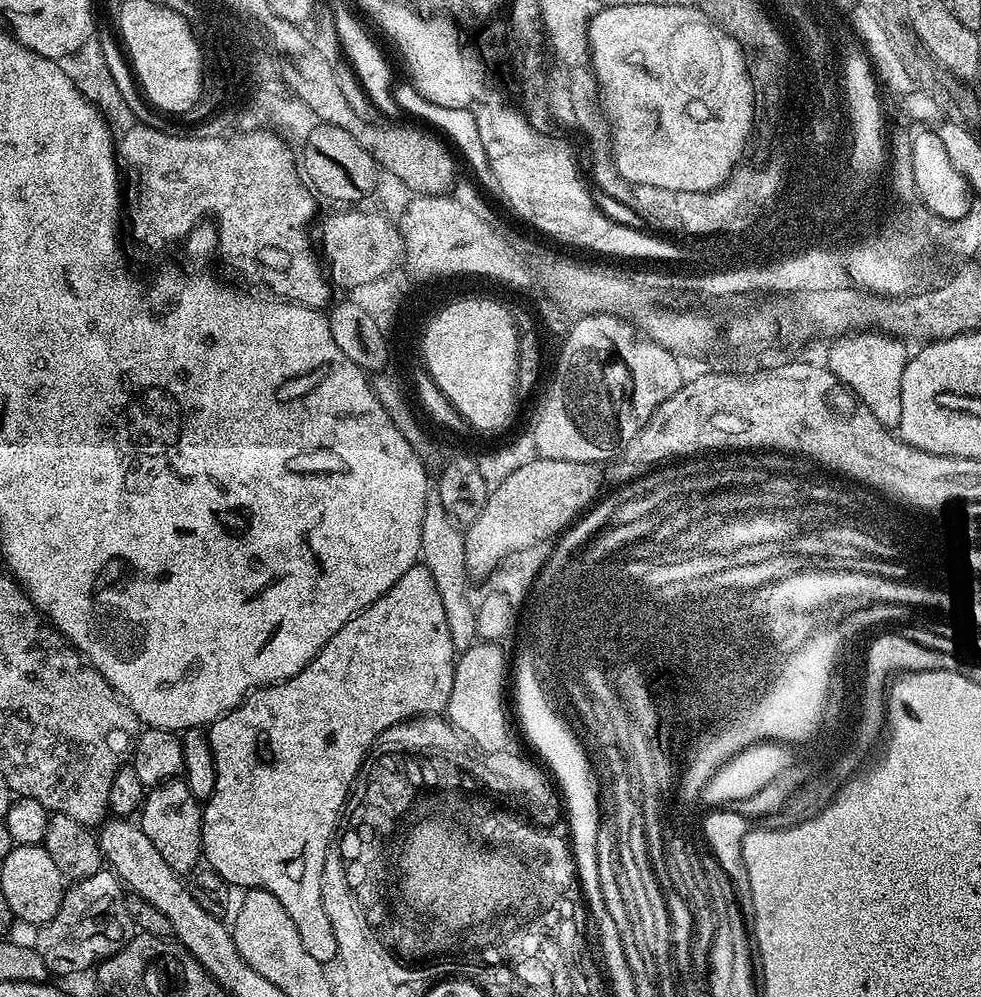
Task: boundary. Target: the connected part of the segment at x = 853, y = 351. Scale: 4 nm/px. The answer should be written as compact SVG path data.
M853 330L831 341L826 365L841 384L878 418L886 429L896 430L902 418L902 370L908 365L905 341L879 330Z

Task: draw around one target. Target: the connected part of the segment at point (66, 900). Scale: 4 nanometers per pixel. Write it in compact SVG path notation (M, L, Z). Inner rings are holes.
M101 870L98 874L90 874L90 878L75 881L65 891L62 906L58 906L58 914L50 918L50 922L39 925L35 929L34 946L38 954L42 954L42 962L46 962L49 973L71 978L76 971L95 969L101 960L107 959L118 951L134 935L134 925L126 910L126 889L111 870Z

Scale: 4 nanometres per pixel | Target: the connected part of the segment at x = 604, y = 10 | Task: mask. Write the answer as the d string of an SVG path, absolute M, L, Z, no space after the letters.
M635 2L632 5L612 5L601 7L600 11L596 13L595 18L590 22L588 27L588 45L592 51L592 72L596 75L596 82L598 85L598 104L604 113L604 118L608 122L610 135L612 138L612 157L618 166L618 174L622 174L622 178L626 178L633 186L638 184L645 184L645 186L662 186L666 190L686 190L689 192L691 188L712 188L712 184L720 184L720 180L724 180L724 175L728 172L728 168L732 168L732 160L736 160L740 143L744 140L744 135L748 133L748 119L752 117L752 108L756 105L755 90L752 85L751 71L744 68L744 57L746 52L744 48L738 46L737 42L731 39L723 29L720 28L719 23L713 23L707 15L696 6L676 6L676 5L644 5L641 2Z

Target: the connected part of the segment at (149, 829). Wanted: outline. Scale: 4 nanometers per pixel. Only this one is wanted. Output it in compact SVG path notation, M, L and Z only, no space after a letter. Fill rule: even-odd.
M177 778L160 784L145 795L144 804L138 813L141 830L154 842L154 850L162 854L166 866L174 871L187 874L202 860L202 804L190 794L183 779Z

